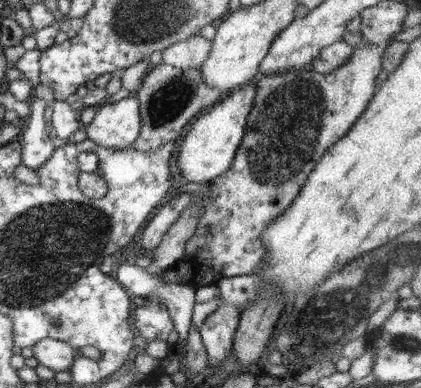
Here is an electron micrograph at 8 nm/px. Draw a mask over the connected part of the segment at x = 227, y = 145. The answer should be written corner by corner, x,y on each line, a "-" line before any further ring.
256,79
226,95
190,125
178,153
178,168
187,183
202,183
223,175
234,162
234,155
246,134
245,121
257,95

